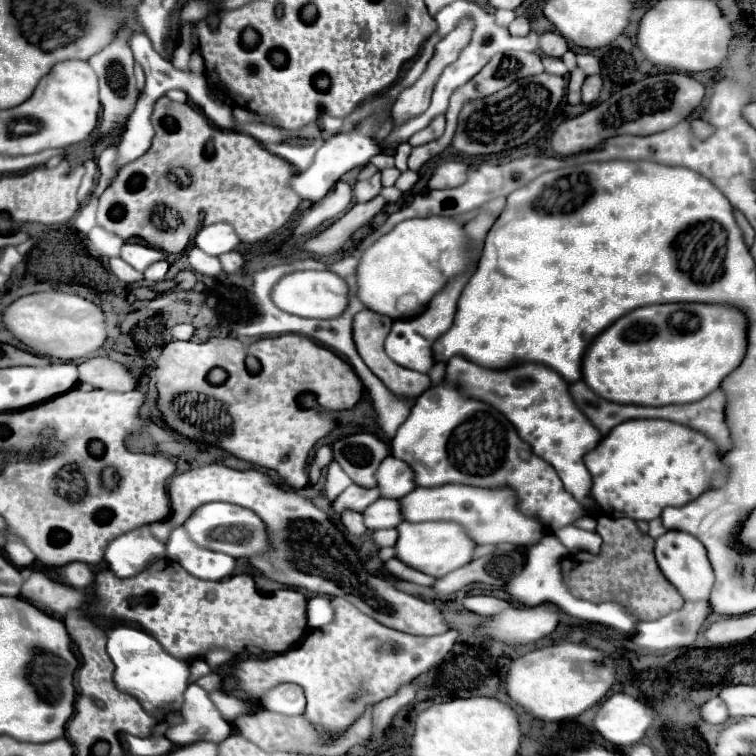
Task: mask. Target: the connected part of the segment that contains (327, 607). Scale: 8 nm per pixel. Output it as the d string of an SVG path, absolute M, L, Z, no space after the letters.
M316 596L307 601L307 624L308 627L319 629L321 625L327 625L333 621L333 605L331 597Z

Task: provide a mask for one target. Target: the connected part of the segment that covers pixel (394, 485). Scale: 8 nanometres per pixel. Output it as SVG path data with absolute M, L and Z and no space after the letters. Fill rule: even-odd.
M387 457L379 465L379 471L375 475L377 475L377 481L379 481L381 497L401 499L417 487L415 481L413 481L413 469L397 457ZM397 493L405 493L405 495L397 495Z

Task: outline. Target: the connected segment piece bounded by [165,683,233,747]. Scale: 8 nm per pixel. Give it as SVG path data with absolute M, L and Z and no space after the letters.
M191 683L185 691L181 715L183 723L169 727L165 733L165 737L177 747L191 745L203 739L221 743L233 733L233 725L221 717L219 709L209 699L209 693L195 683Z

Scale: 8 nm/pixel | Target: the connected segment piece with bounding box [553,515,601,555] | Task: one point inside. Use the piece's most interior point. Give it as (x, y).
(574, 539)

